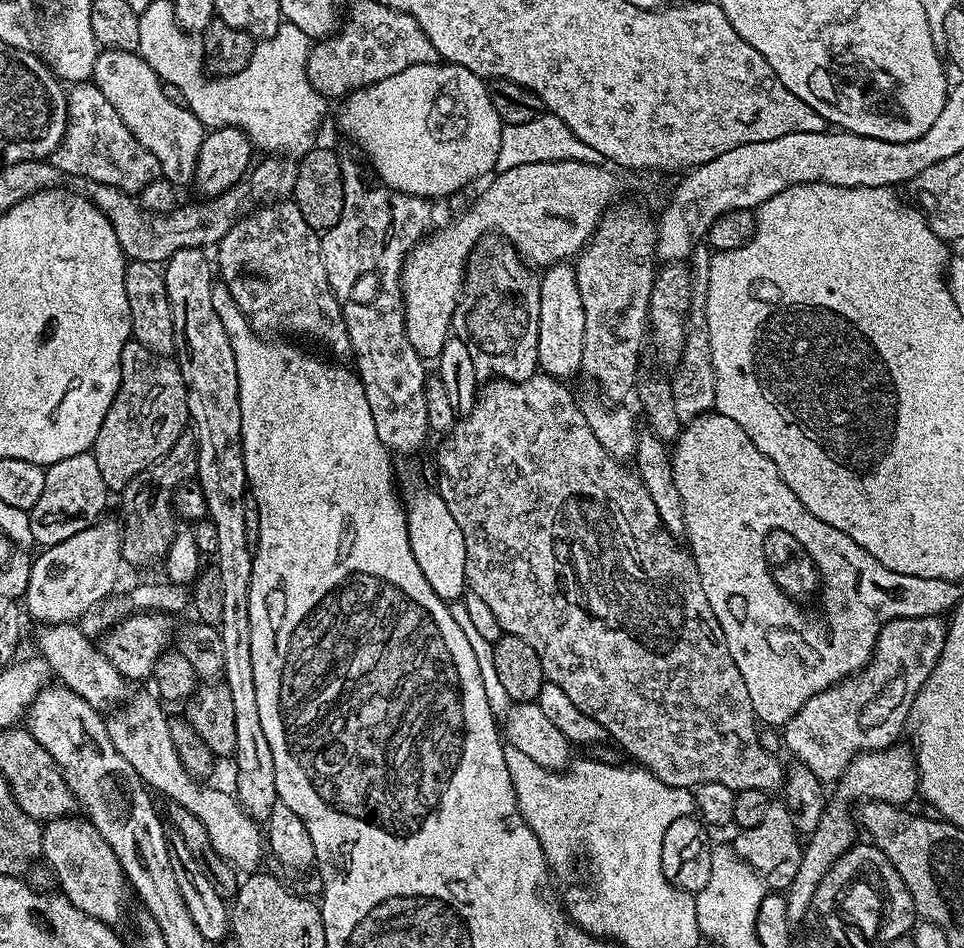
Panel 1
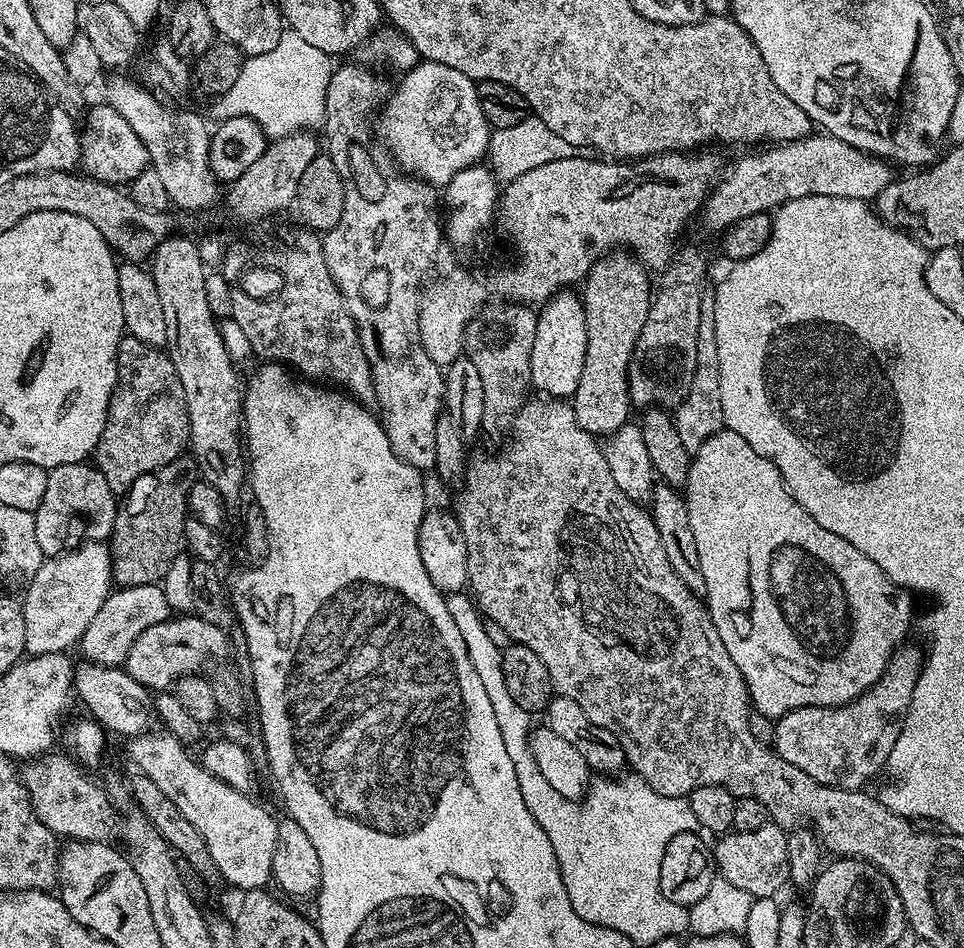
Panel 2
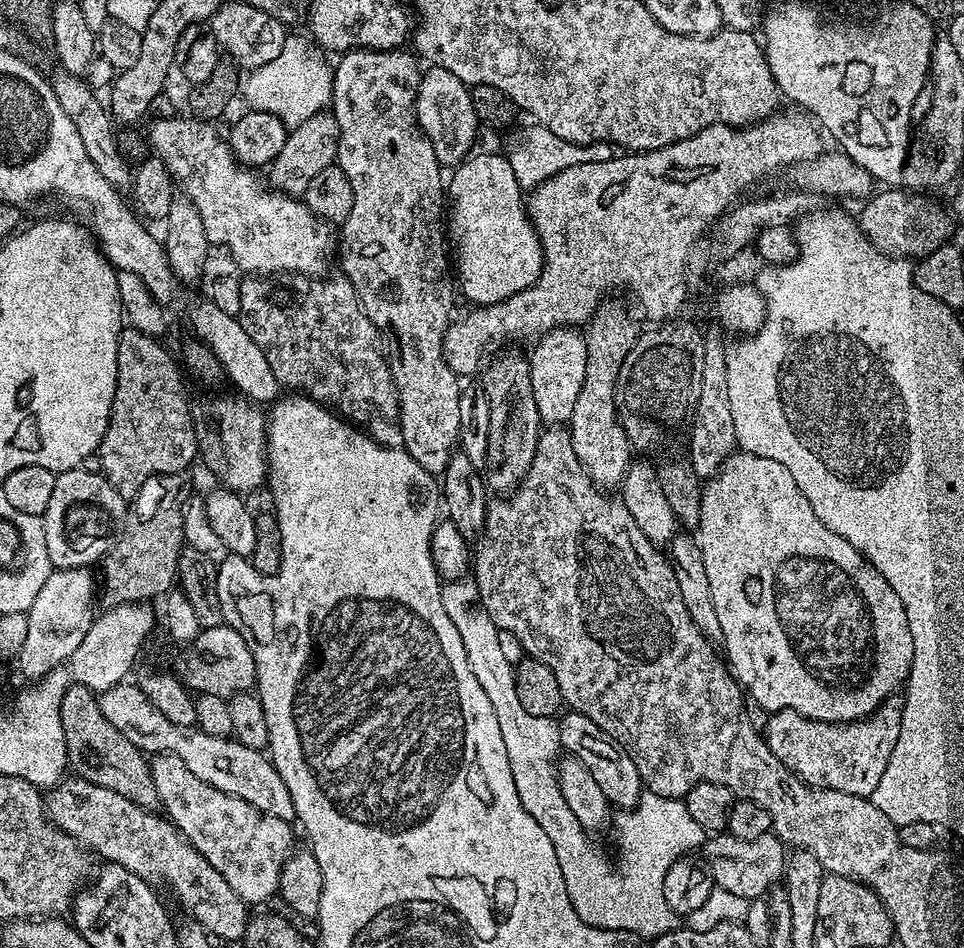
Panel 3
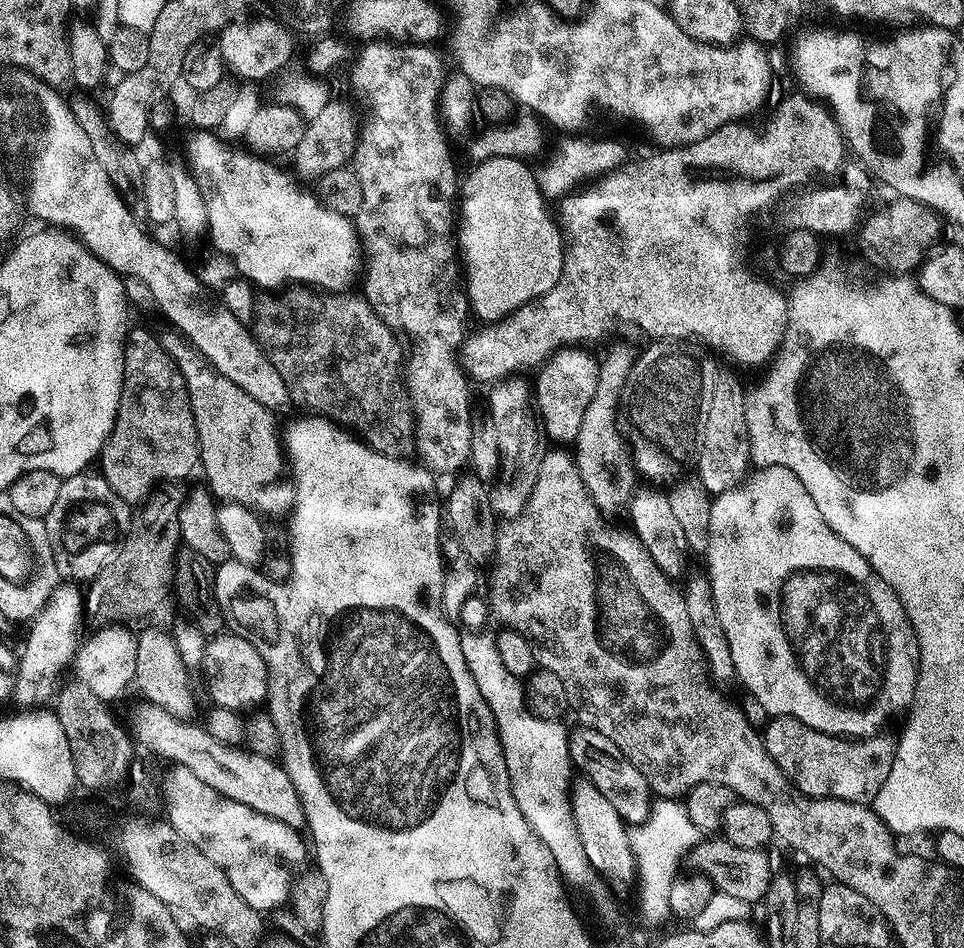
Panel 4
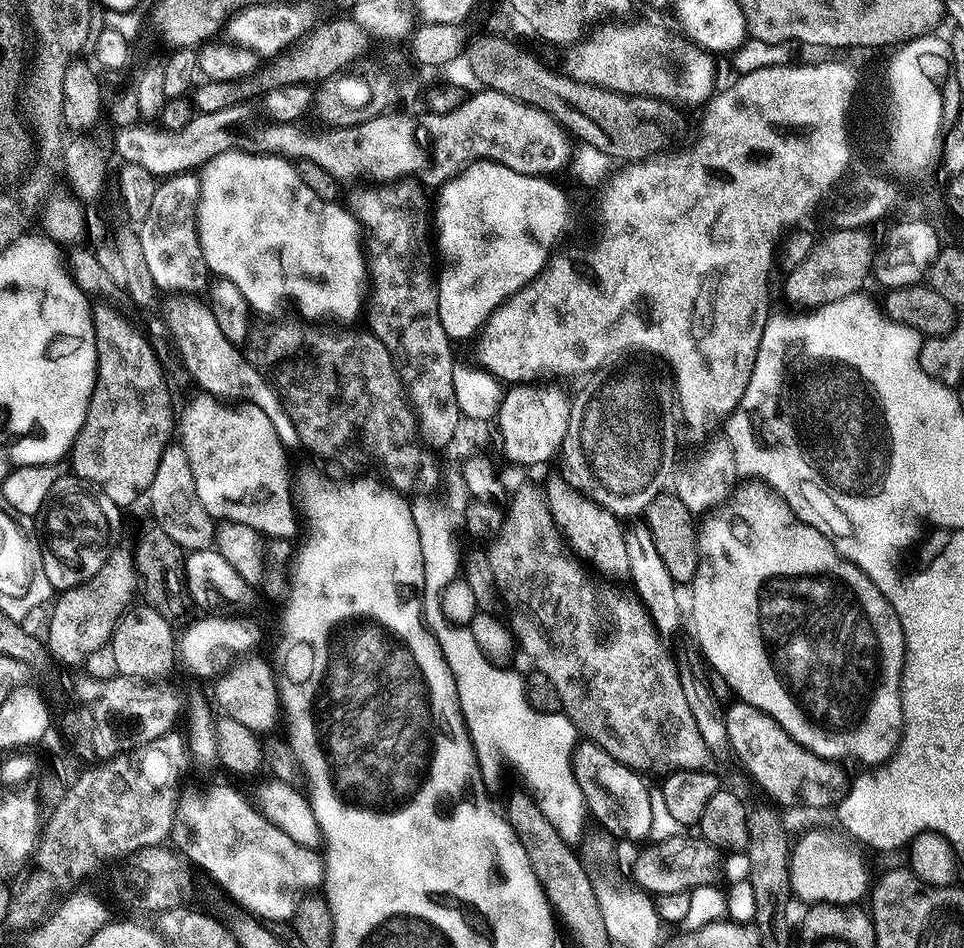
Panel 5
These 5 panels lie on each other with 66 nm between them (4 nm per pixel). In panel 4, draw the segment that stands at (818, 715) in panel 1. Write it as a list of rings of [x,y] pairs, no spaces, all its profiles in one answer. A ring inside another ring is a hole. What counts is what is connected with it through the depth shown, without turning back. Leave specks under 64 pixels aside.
[[[772,716],[769,721],[762,728],[764,749],[803,796],[813,796],[815,800],[826,798],[863,801],[880,787],[880,781],[892,765],[894,744],[884,734],[867,738],[845,738],[822,734],[798,722],[793,716]]]

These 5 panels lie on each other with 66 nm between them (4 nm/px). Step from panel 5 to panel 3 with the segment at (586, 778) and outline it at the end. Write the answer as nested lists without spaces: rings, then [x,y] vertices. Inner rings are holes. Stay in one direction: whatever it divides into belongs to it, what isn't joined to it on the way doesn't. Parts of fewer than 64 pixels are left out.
[[[565,711],[559,717],[558,727],[561,749],[590,770],[591,777],[598,782],[599,789],[605,794],[609,805],[618,804],[622,810],[635,808],[642,795],[642,785],[630,754],[626,754],[626,750],[618,746],[618,742],[614,742],[614,738],[610,738],[606,730],[602,730],[602,726],[590,722],[590,718],[586,718],[586,714],[581,712]]]

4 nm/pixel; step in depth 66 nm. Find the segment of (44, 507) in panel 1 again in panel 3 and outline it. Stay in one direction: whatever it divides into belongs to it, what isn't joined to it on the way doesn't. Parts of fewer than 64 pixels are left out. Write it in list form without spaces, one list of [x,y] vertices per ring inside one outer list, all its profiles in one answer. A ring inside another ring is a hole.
[[[81,466],[78,468],[71,468],[65,472],[59,473],[56,476],[56,481],[54,482],[53,494],[50,496],[50,502],[45,506],[44,513],[42,515],[45,526],[45,536],[46,536],[46,547],[49,551],[50,562],[52,563],[53,569],[58,568],[82,568],[91,565],[91,560],[99,561],[101,557],[105,555],[106,550],[111,549],[117,535],[118,535],[118,518],[123,517],[126,512],[126,500],[125,497],[118,494],[118,490],[114,490],[114,486],[103,474],[99,471],[93,470],[91,472],[88,466]]]

